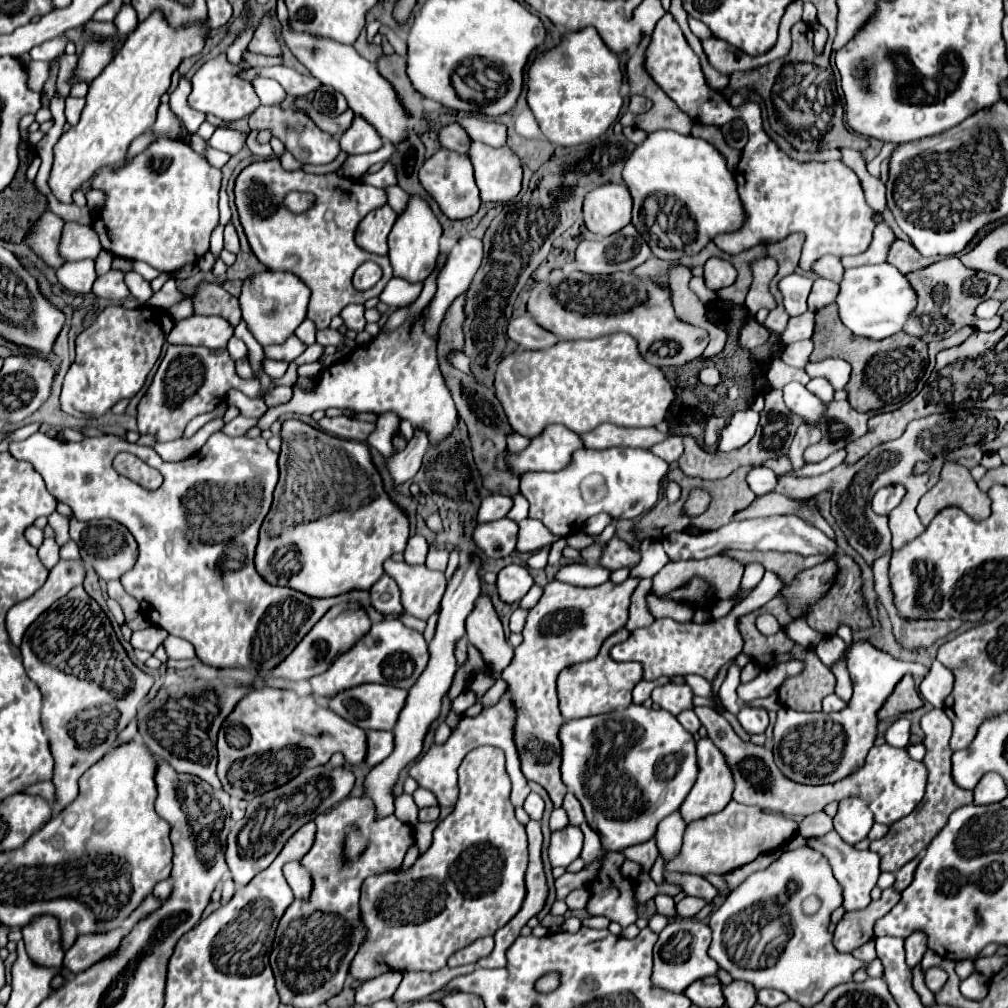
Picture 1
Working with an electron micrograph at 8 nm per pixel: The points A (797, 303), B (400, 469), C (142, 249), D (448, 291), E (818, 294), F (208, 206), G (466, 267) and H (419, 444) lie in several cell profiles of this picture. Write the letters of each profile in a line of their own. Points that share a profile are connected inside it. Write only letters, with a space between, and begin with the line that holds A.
A
B H
C F
D G
E

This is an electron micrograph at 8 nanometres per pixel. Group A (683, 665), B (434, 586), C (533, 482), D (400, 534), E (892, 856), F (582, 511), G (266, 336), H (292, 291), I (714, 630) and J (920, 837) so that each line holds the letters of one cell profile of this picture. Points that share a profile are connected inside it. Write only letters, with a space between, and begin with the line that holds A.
A I
B
C F
D
E J
G H

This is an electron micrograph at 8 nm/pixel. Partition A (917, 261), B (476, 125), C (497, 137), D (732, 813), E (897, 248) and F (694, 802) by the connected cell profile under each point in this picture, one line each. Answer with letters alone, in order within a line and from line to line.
A E
B C
D
F

